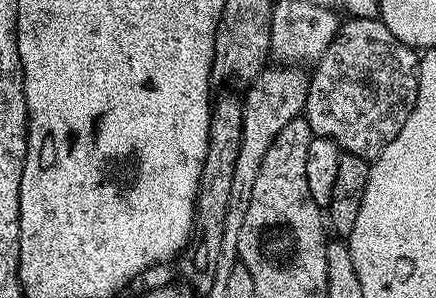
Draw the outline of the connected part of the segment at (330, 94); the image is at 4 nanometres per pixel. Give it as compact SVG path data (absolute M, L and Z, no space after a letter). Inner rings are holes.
M349 17L343 21L336 38L315 63L309 77L304 117L313 135L334 140L345 153L374 160L398 136L413 111L420 79L419 59L417 51L402 44L377 17Z

